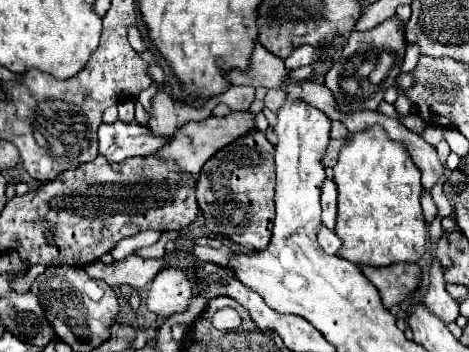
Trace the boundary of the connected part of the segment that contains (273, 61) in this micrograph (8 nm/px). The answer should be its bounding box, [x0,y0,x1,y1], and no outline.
[228,44,290,88]

